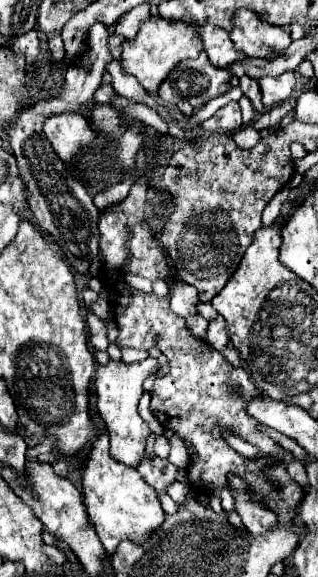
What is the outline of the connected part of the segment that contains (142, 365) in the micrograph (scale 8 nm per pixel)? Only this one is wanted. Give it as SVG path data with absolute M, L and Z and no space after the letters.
M147 357L145 361L137 361L131 365L125 363L117 363L117 361L109 361L107 367L97 365L97 375L95 375L95 391L97 391L97 409L101 413L101 417L107 423L107 431L111 437L111 457L127 467L137 469L137 465L141 465L143 457L145 457L145 445L147 445L147 437L151 435L151 429L147 427L147 423L139 417L137 413L137 405L139 399L143 397L143 381L155 373L159 369L159 361Z

